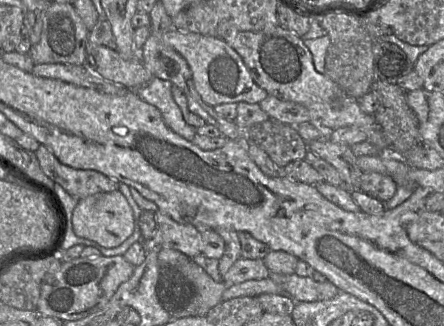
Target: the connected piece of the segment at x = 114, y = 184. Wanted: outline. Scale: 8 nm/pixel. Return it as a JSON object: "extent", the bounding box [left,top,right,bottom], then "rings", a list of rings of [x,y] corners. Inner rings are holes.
{"extent":[35,144,120,199],"rings":[[[40,144],[35,155],[44,174],[75,198],[83,199],[96,193],[118,190],[120,182],[95,170],[64,165],[45,145]]]}

